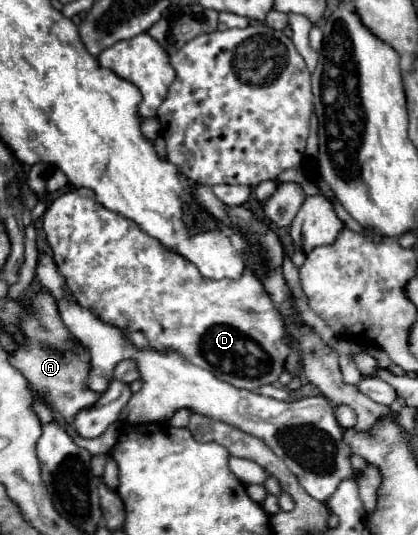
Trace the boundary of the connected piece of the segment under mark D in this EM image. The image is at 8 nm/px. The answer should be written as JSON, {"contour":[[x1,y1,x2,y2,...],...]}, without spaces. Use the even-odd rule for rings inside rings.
{"contour":[[85,187,59,195,45,211,43,229,69,291,103,321,127,333,143,331,149,345,157,351,165,351,165,345,171,345,171,349,179,351,187,361,211,371,217,379,237,389,257,391,263,385,277,383,291,347,285,343,287,335,279,311,249,267,245,267,239,279,207,279,191,261,149,237,137,223,101,207,95,201,95,193]]}

